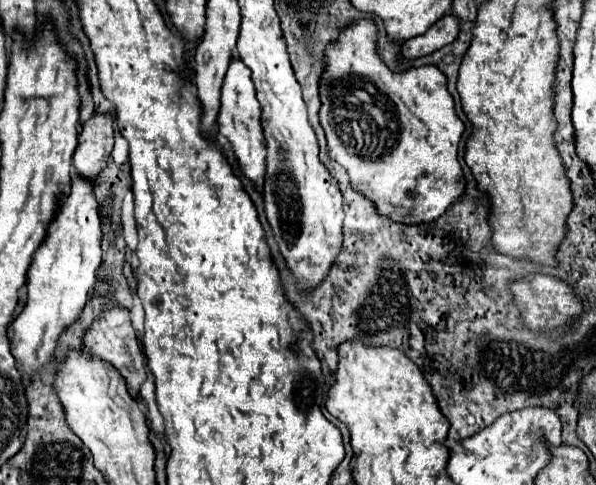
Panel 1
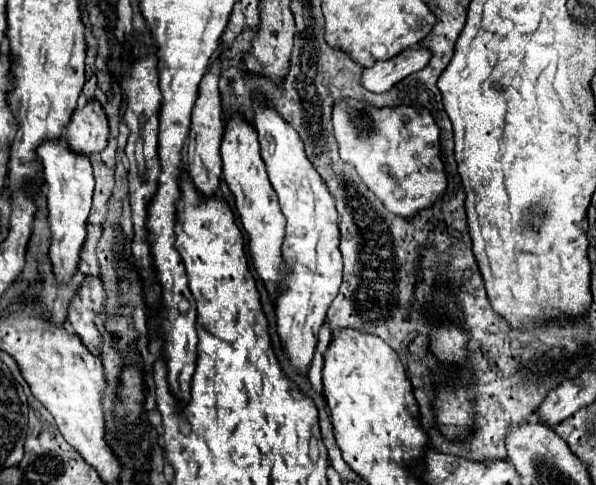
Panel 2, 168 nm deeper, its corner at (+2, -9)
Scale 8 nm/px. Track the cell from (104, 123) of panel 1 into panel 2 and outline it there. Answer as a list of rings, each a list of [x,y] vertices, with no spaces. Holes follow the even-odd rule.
[[[91,100],[85,108],[75,110],[65,130],[65,142],[75,154],[95,156],[107,148],[109,124],[105,110],[99,102]]]

